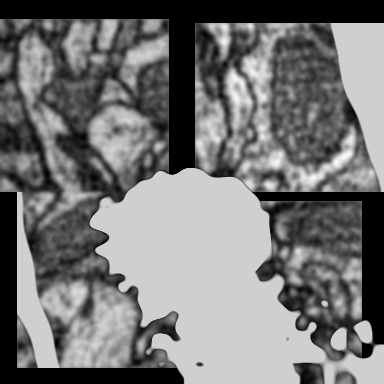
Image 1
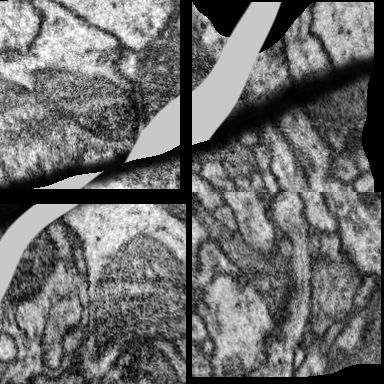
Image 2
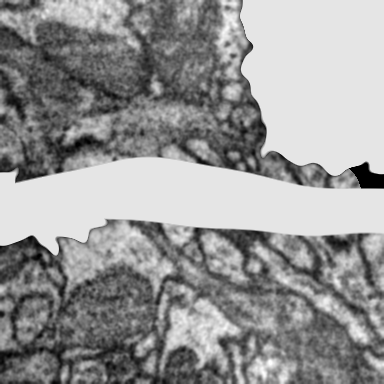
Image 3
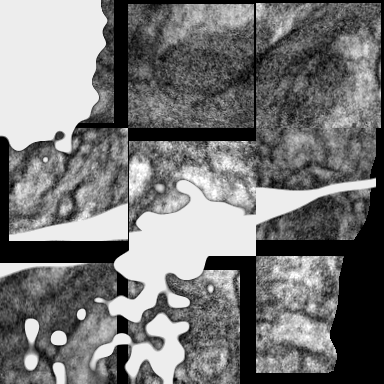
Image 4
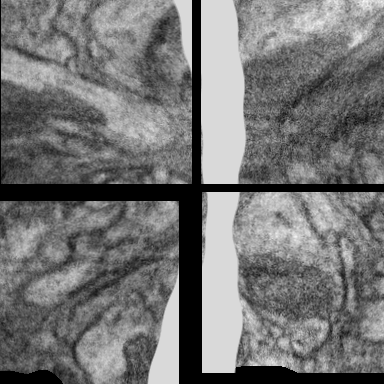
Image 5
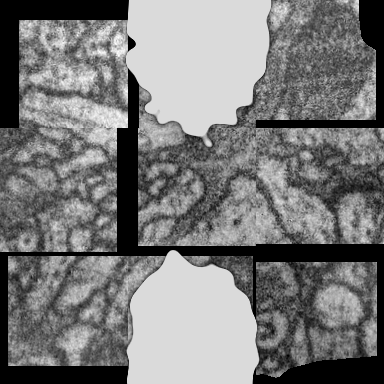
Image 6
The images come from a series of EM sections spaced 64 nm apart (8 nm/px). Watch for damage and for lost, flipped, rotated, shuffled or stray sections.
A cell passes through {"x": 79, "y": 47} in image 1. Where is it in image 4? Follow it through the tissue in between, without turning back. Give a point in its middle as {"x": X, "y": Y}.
{"x": 93, "y": 199}

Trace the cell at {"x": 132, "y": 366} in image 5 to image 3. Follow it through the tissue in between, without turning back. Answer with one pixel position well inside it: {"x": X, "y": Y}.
{"x": 196, "y": 330}

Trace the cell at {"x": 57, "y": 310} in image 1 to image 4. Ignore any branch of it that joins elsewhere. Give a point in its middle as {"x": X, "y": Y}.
{"x": 229, "y": 157}

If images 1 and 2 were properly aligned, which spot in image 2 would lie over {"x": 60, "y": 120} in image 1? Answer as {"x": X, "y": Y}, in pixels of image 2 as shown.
{"x": 281, "y": 281}

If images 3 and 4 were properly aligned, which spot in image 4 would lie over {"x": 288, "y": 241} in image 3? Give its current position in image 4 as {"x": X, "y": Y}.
{"x": 33, "y": 181}

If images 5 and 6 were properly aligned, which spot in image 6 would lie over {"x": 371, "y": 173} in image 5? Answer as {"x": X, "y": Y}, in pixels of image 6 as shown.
{"x": 333, "y": 138}

